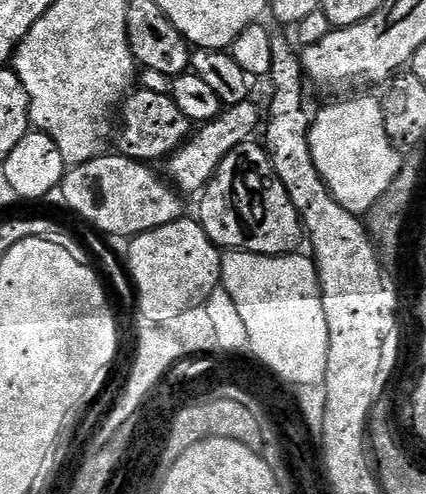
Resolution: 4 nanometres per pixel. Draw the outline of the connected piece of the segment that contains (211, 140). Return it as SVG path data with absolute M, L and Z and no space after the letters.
M249 100L223 108L221 115L215 121L205 122L199 128L202 129L199 133L197 130L182 148L170 154L168 158L170 173L168 172L168 177L183 194L201 194L207 183L214 178L214 173L218 170L224 158L238 145L242 145L255 136L254 128L257 125L259 128L260 119L258 123L258 109L254 104L253 100Z

